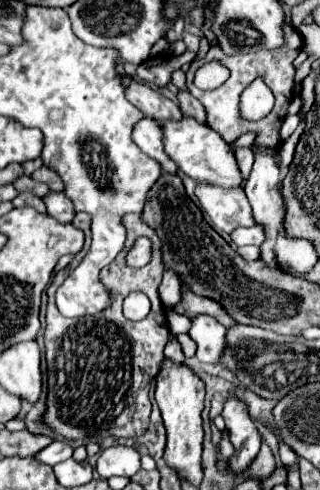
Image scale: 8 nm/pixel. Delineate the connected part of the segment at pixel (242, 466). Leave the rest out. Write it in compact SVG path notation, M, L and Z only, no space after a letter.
M230 397L226 401L222 417L226 421L230 441L234 445L234 455L228 459L228 467L232 473L244 473L250 469L254 457L258 455L262 437L248 415L246 403L238 397Z

